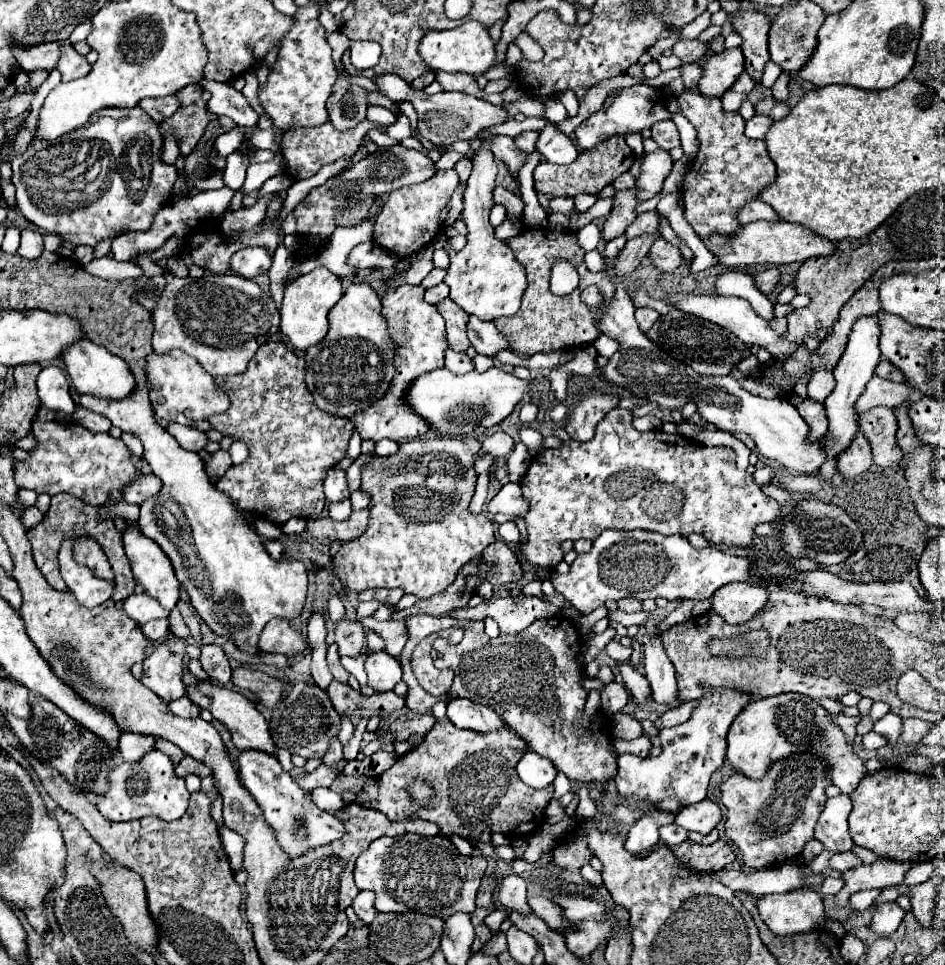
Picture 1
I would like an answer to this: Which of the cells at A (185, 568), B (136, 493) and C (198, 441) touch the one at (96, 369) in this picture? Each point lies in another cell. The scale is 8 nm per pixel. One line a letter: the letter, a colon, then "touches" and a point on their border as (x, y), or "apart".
A: touches (108, 398)
B: apart
C: apart

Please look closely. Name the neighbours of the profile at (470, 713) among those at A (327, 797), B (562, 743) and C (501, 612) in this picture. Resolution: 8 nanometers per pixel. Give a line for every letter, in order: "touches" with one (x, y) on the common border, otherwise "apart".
A: apart
B: touches (485, 706)
C: apart

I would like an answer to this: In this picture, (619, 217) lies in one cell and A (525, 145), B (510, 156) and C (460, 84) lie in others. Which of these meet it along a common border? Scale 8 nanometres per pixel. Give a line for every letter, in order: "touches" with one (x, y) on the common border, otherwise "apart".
A: apart
B: apart
C: apart

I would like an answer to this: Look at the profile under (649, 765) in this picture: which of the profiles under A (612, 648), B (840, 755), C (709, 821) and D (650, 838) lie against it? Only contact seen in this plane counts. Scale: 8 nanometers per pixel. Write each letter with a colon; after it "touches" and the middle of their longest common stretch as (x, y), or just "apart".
A: apart
B: touches (729, 727)
C: touches (689, 804)
D: touches (667, 811)

